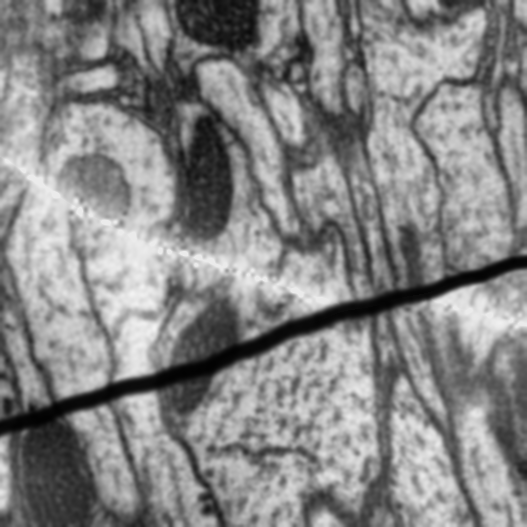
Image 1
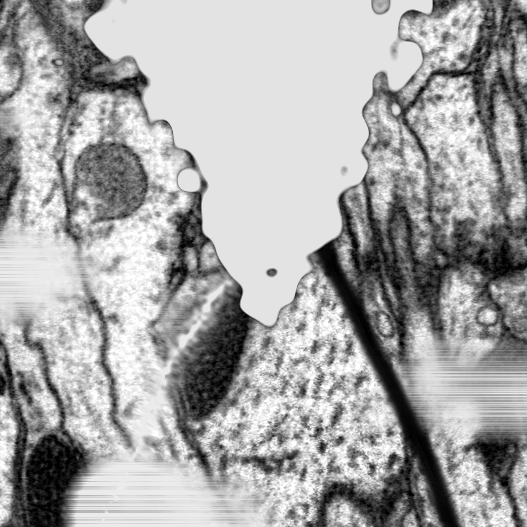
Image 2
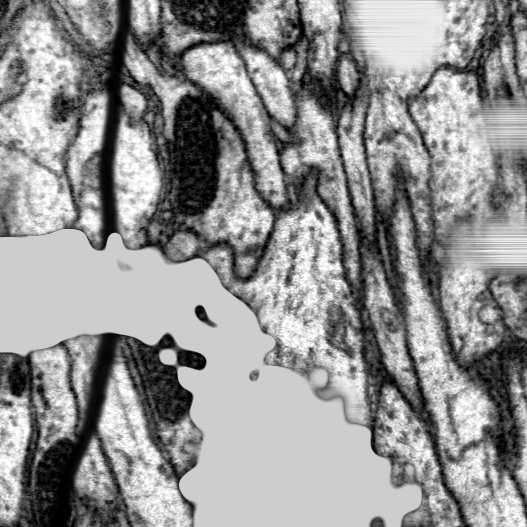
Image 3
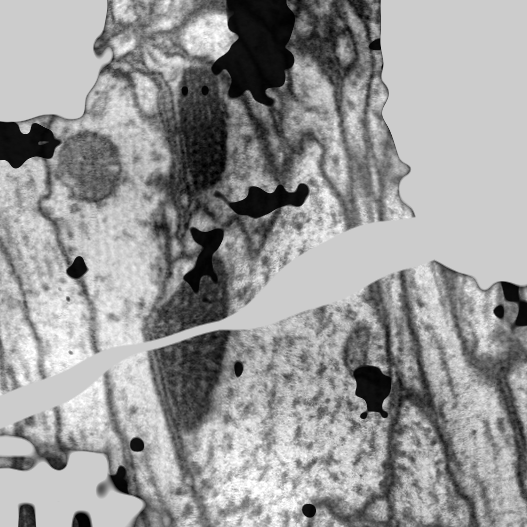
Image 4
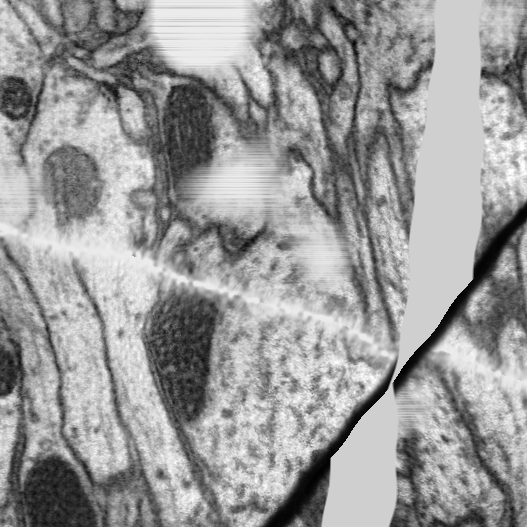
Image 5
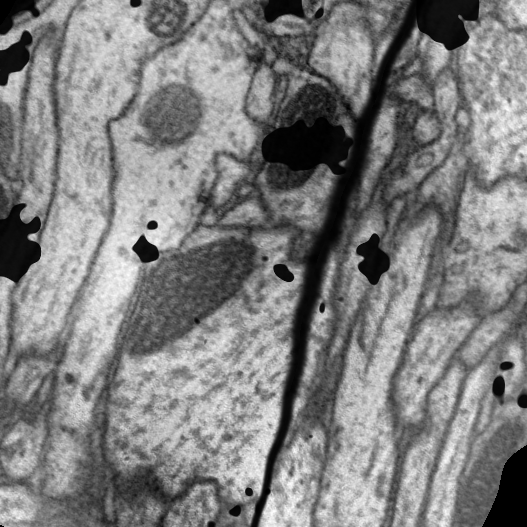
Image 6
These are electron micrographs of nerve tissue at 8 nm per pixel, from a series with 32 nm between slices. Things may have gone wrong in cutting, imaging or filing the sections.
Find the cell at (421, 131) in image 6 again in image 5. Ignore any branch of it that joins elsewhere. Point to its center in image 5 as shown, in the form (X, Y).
(330, 65)

